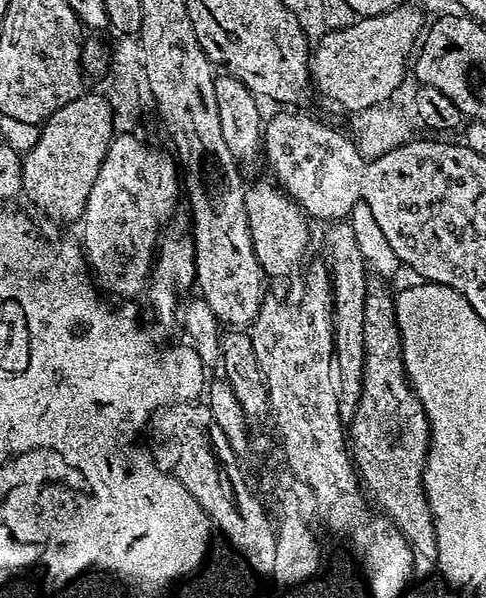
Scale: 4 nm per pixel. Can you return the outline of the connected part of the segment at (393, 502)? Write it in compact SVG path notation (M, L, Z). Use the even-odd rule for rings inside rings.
M368 284L367 294L365 295L364 305L364 375L363 375L363 390L360 393L359 404L355 407L355 414L352 416L349 423L349 447L353 456L353 460L357 466L358 472L362 474L364 480L367 481L373 492L379 496L381 504L387 508L387 513L392 522L397 526L400 533L406 537L411 548L415 550L420 558L427 557L429 559L437 558L437 547L431 547L431 537L435 533L429 533L427 520L431 518L430 505L427 502L427 492L423 490L423 472L427 466L427 452L431 450L431 424L427 418L427 412L423 410L423 405L419 401L418 395L411 387L411 382L407 379L407 368L403 365L403 340L399 337L399 324L395 318L395 297L383 285Z

